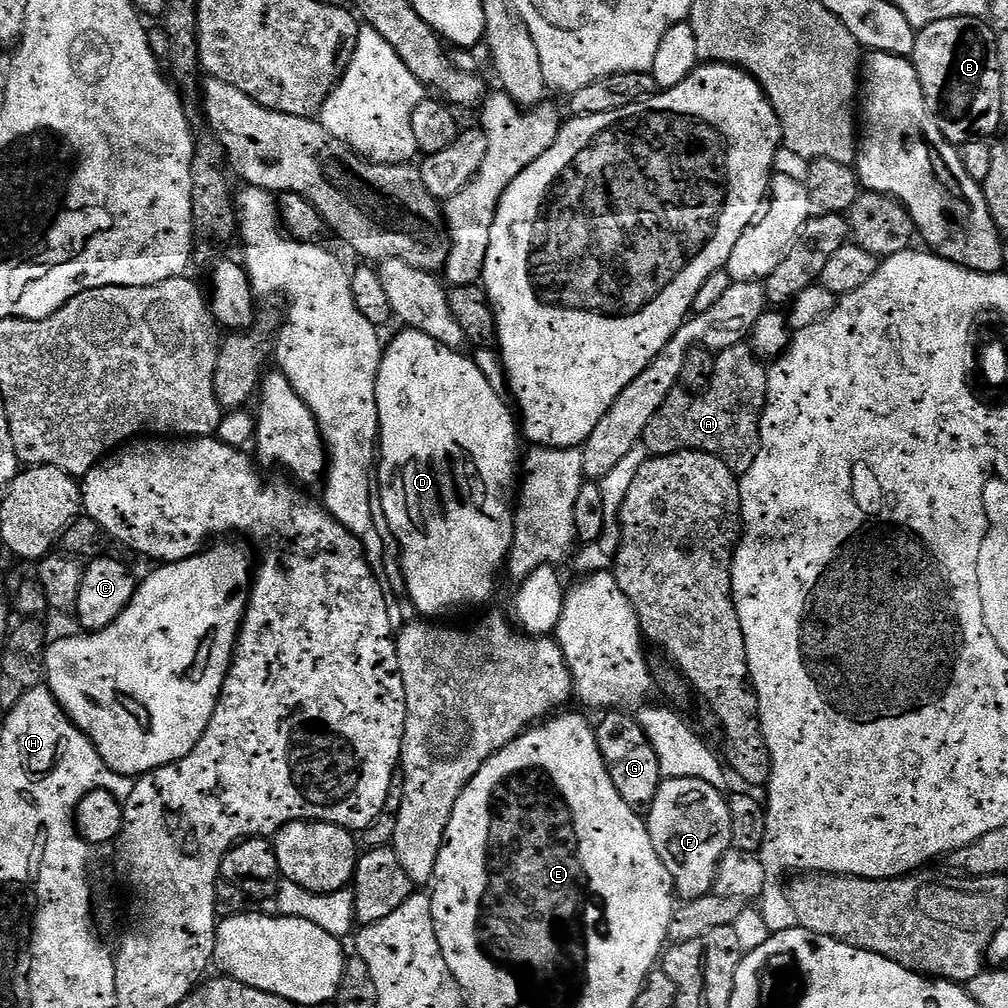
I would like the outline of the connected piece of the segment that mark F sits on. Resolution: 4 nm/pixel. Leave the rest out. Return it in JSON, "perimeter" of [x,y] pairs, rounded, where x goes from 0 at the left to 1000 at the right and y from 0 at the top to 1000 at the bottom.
{"perimeter":[[[688,772],[660,773],[647,801],[642,803],[641,816],[645,835],[665,863],[667,880],[676,894],[696,891],[707,884],[710,861],[726,841],[724,804],[719,787],[707,778]]]}

